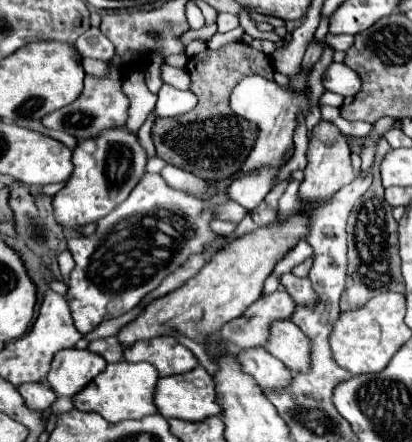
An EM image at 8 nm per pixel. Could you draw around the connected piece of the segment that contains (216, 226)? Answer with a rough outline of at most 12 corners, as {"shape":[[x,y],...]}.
{"shape":[[221,220],[210,224],[215,233],[225,236],[231,235],[238,224]]}

